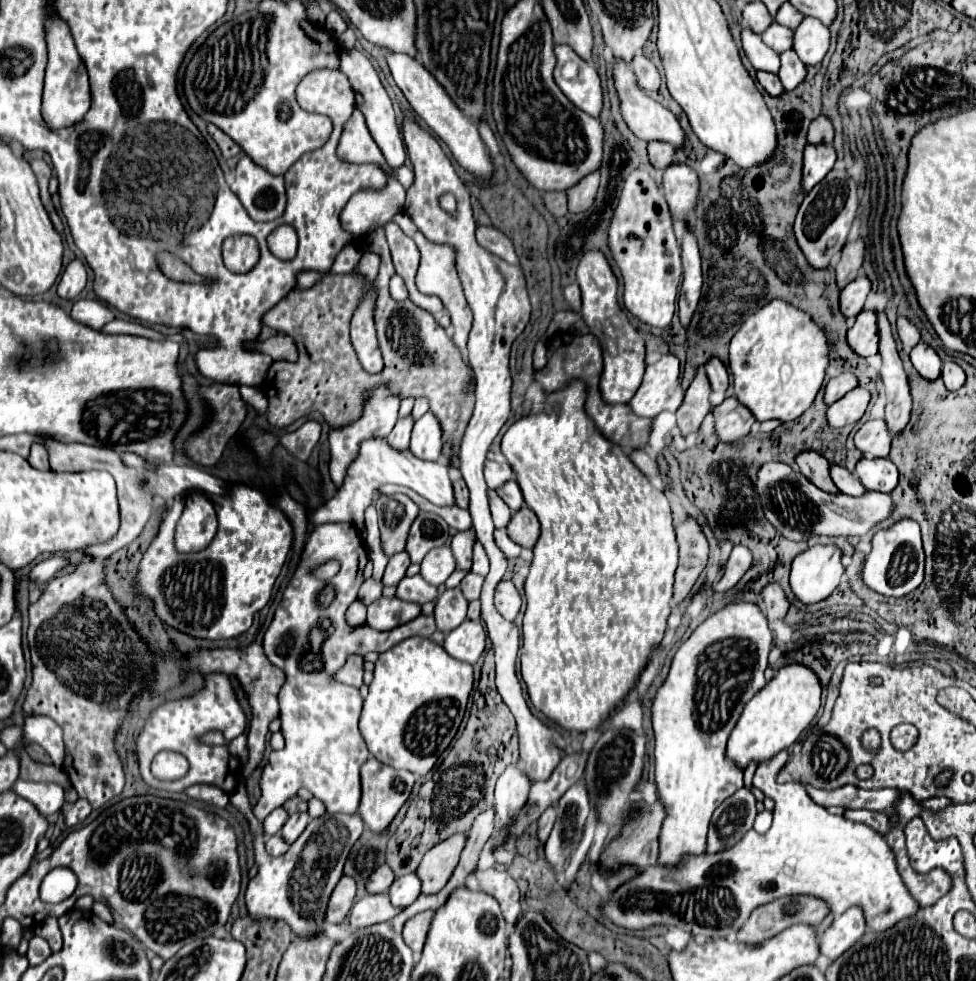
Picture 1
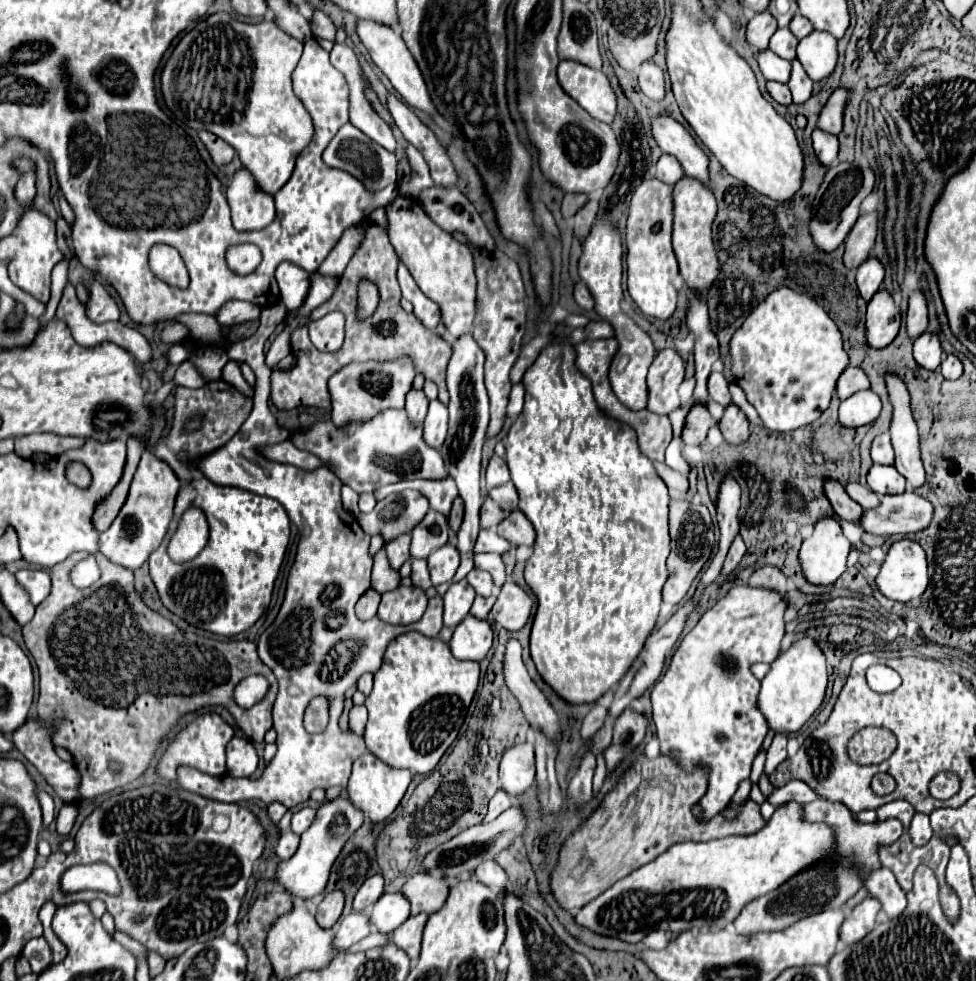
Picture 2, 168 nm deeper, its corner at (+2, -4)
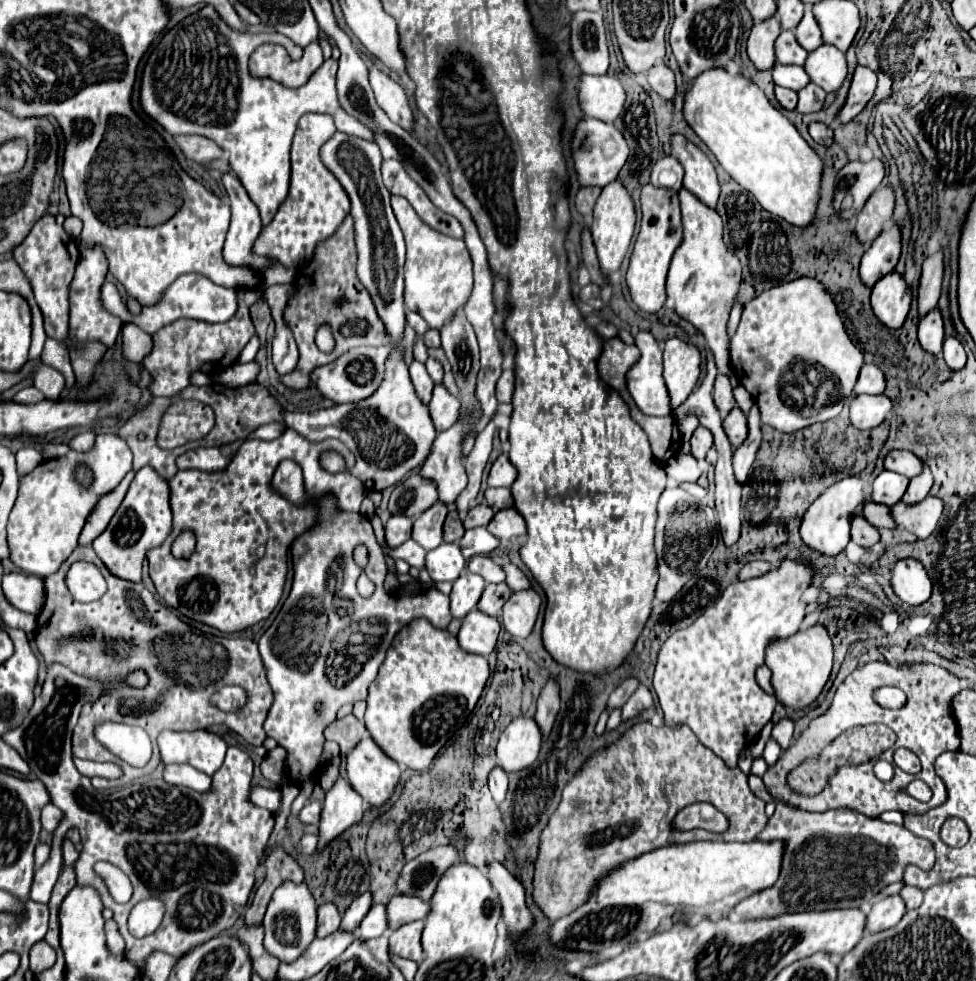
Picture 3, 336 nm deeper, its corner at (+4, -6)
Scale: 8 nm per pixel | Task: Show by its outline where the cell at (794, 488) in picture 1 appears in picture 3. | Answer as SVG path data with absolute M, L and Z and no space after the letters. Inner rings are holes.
M928 496L922 500L922 504L914 504L914 508L906 508L902 502L898 502L898 506L892 506L896 524L904 526L904 530L916 534L918 538L928 538L936 530L942 510L944 502L936 496Z

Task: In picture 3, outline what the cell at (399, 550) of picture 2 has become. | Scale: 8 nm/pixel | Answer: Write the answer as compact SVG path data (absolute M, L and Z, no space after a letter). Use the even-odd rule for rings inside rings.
M394 514L386 522L386 542L390 548L396 548L398 544L404 544L412 534L412 522L414 518L404 514Z

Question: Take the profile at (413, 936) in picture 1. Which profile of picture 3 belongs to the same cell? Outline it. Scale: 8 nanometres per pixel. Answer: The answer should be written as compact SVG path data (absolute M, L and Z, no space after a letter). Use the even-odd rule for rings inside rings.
M416 920L392 932L390 934L390 952L400 958L408 958L420 964L424 960L424 952L420 946L422 928L424 928L424 920Z

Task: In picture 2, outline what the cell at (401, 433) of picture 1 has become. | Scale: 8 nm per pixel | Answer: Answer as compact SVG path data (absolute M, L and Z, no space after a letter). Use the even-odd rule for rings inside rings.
M410 390L408 398L406 398L406 414L408 414L408 420L412 422L412 426L420 426L424 422L426 410L428 410L428 400L426 400L424 392Z

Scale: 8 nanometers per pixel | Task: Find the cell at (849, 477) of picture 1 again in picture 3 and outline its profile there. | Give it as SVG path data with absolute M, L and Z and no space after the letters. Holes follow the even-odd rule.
M866 502L866 508L862 508L862 514L876 528L890 528L890 530L896 528L896 524L892 520L892 510L888 506Z

